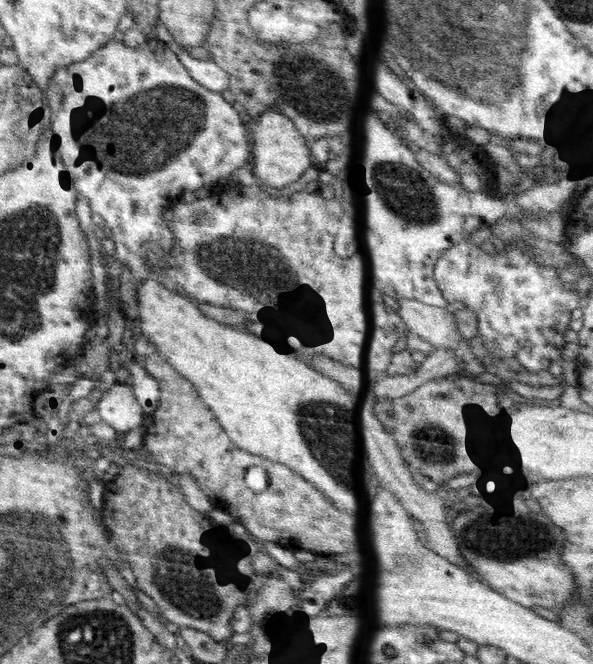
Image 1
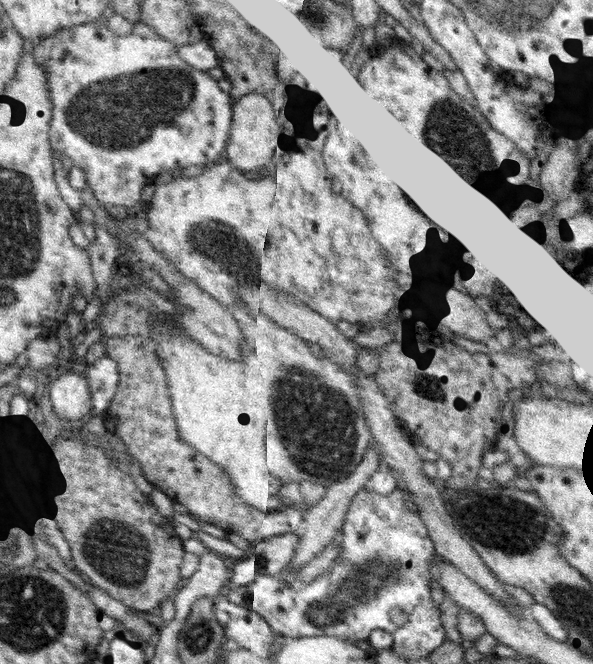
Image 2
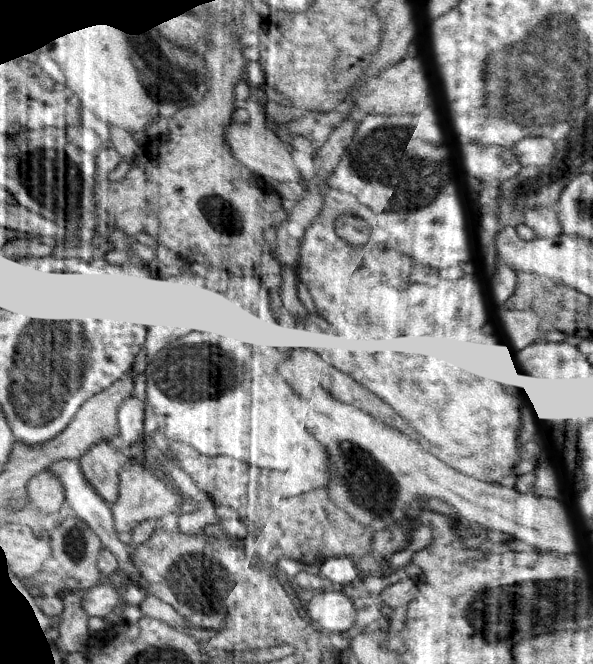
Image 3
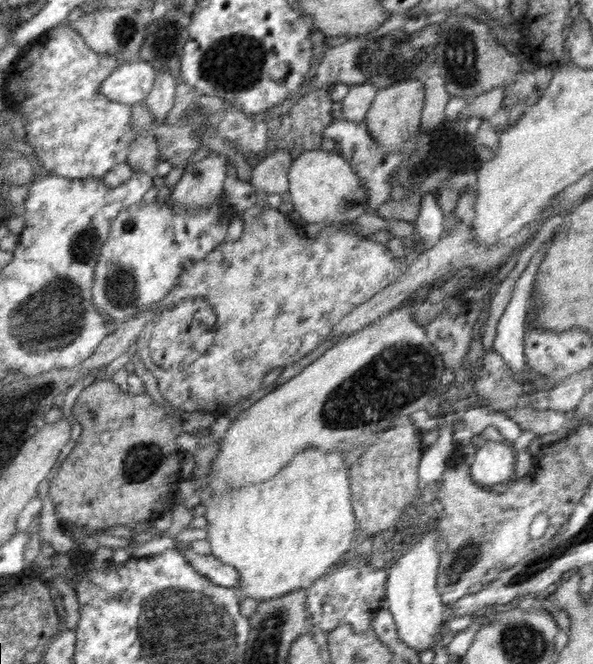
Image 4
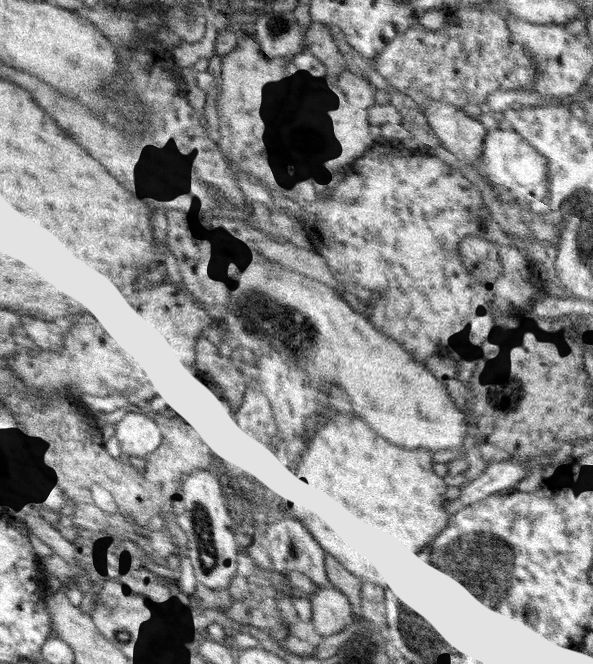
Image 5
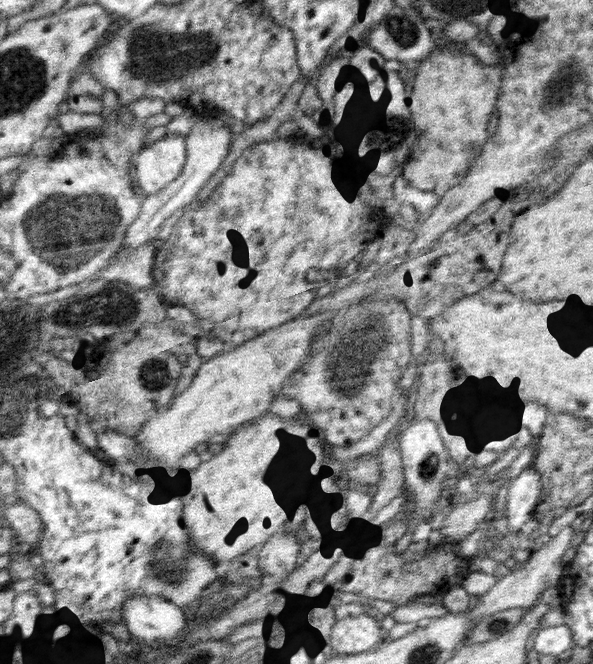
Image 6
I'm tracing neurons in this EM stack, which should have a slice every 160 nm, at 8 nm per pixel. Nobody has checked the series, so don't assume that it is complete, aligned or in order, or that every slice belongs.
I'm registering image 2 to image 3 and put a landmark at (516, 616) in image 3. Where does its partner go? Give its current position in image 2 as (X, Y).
(9, 245)

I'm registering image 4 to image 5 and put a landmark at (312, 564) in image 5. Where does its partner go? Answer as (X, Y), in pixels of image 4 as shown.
(318, 597)

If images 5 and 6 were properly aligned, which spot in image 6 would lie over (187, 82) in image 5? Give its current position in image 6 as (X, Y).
(515, 74)

